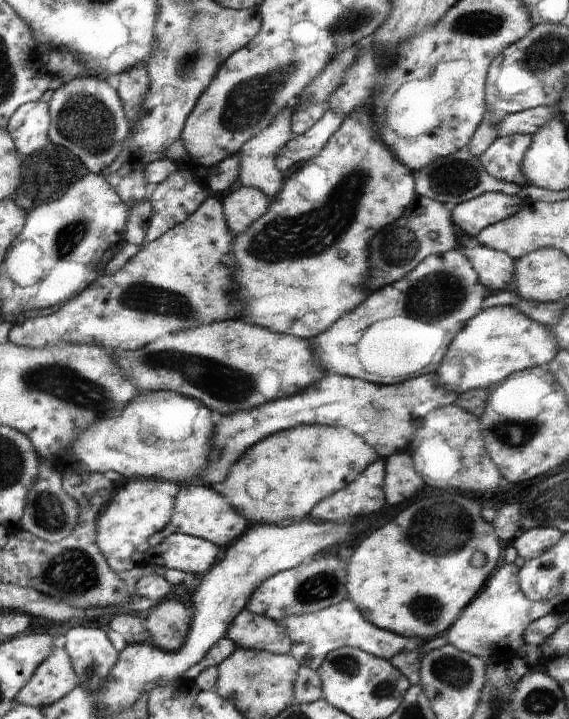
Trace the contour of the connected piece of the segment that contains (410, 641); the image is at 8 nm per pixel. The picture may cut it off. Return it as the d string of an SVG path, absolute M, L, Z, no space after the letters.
M348 598L320 612L286 616L286 619L282 620L280 624L286 629L290 640L293 641L291 655L300 662L300 666L310 667L315 671L320 668L320 664L329 652L340 647L356 647L372 656L390 661L392 656L396 656L400 652L420 649L425 642L421 638L400 636L398 633L370 624L370 621L362 616L357 605Z

